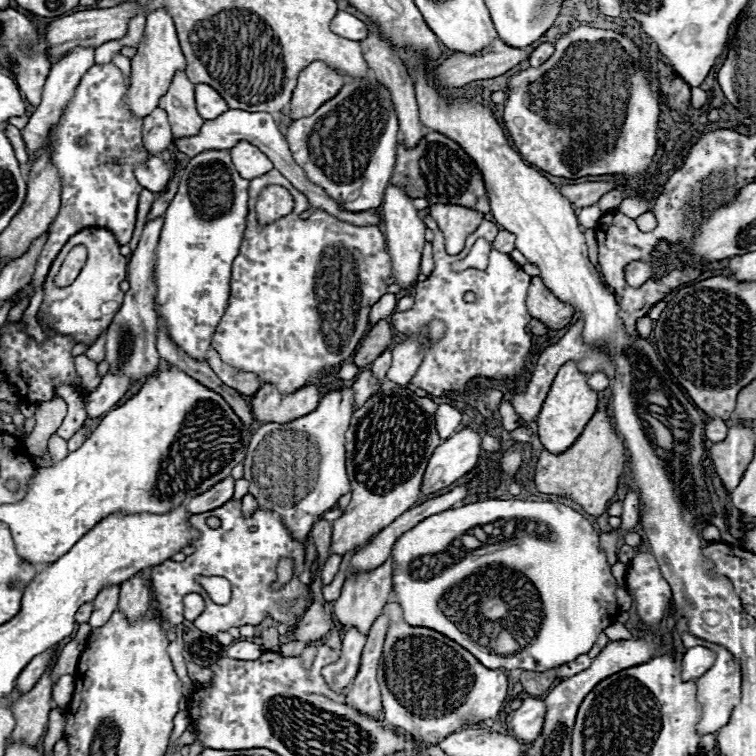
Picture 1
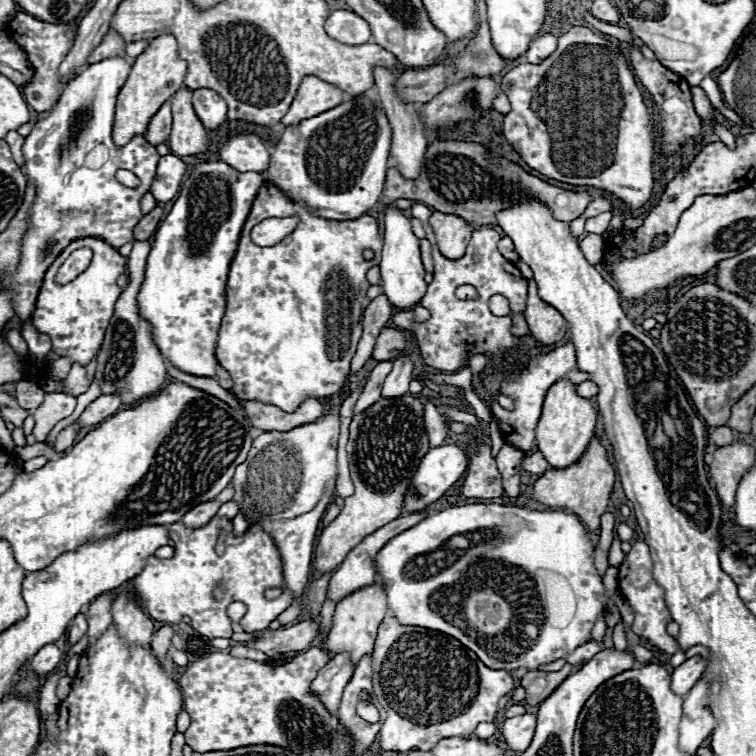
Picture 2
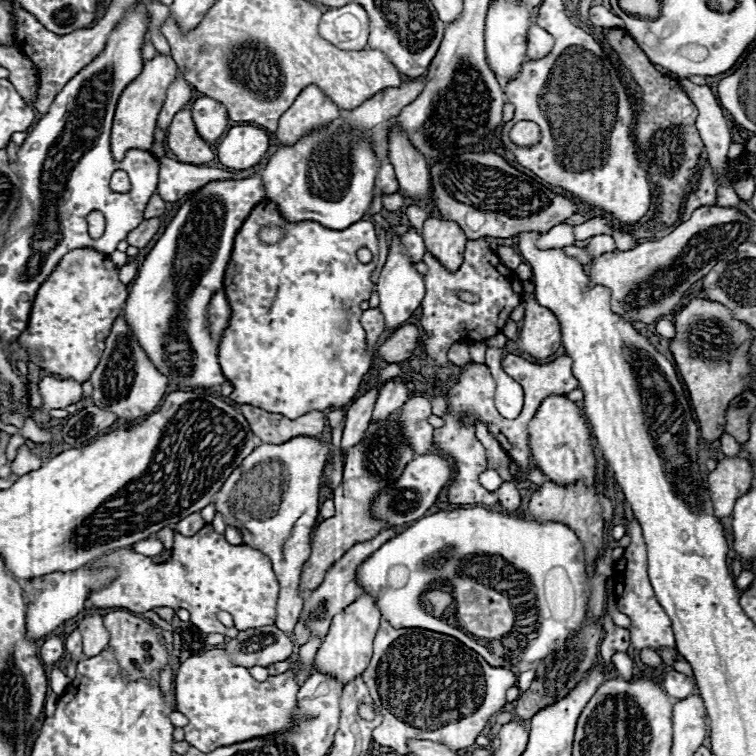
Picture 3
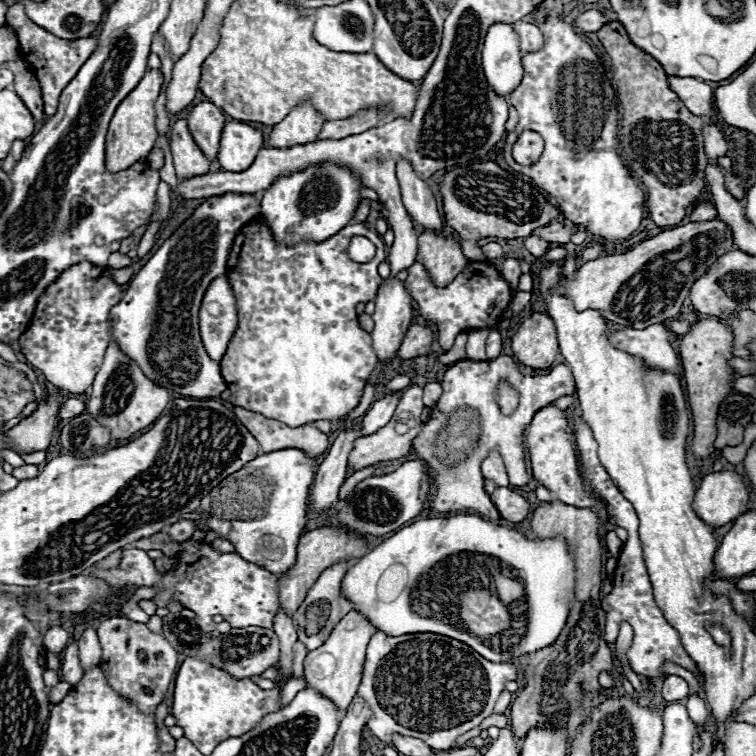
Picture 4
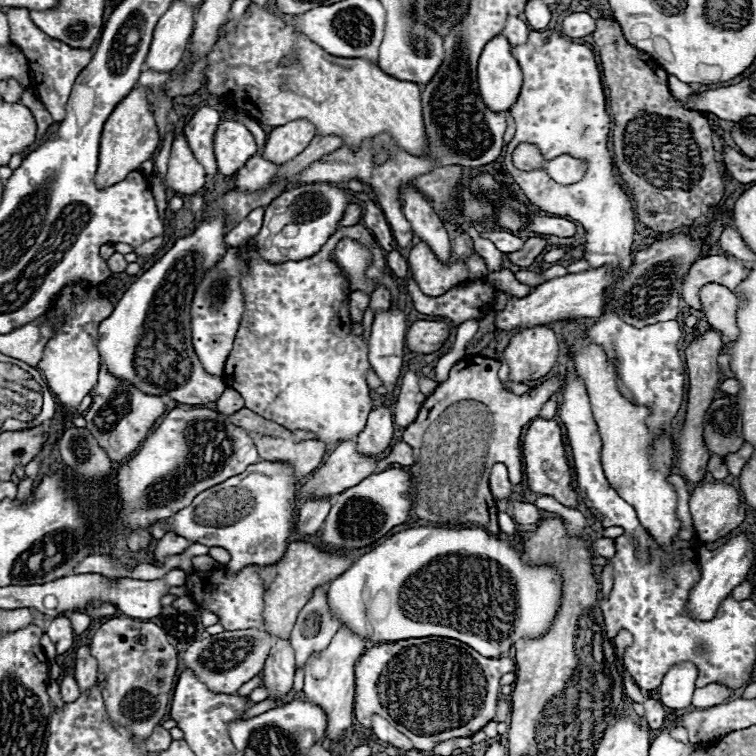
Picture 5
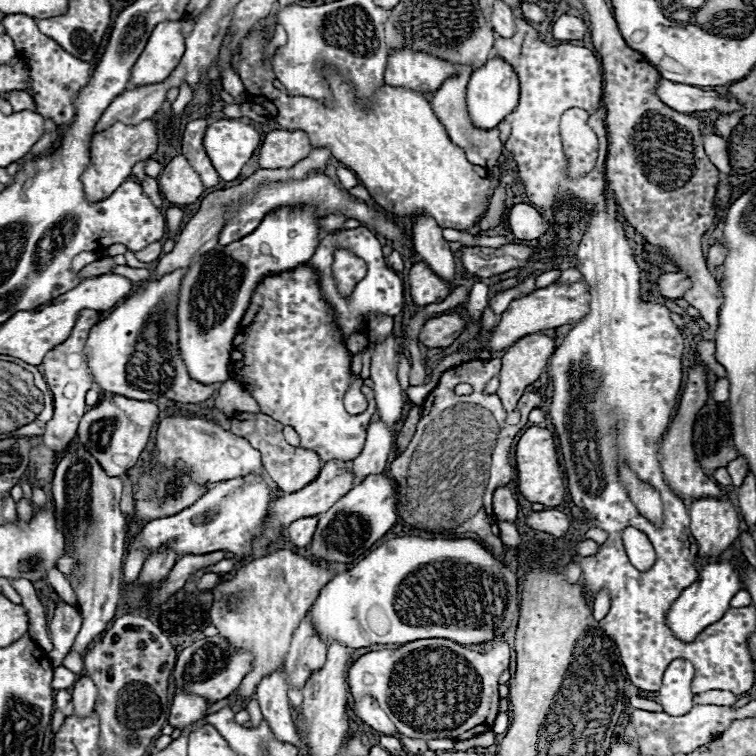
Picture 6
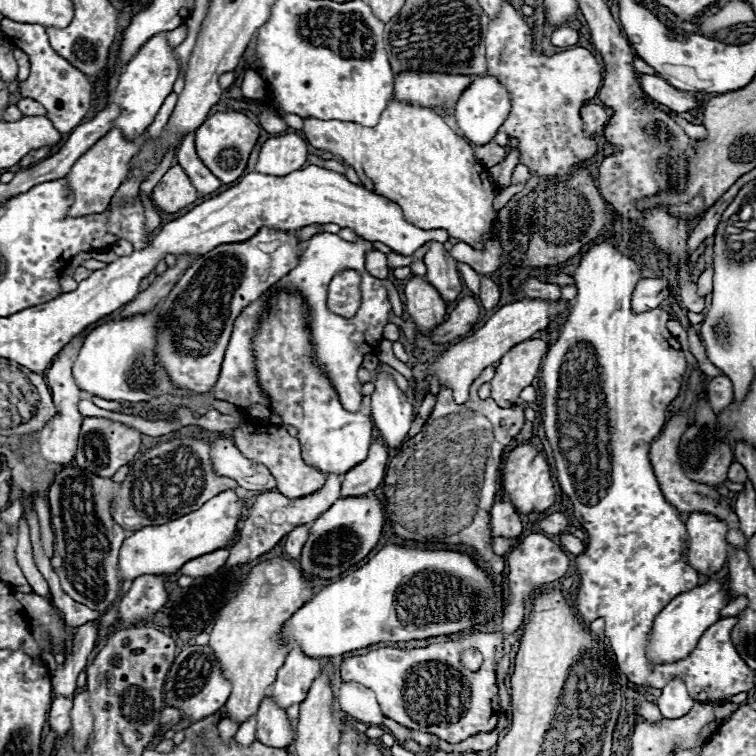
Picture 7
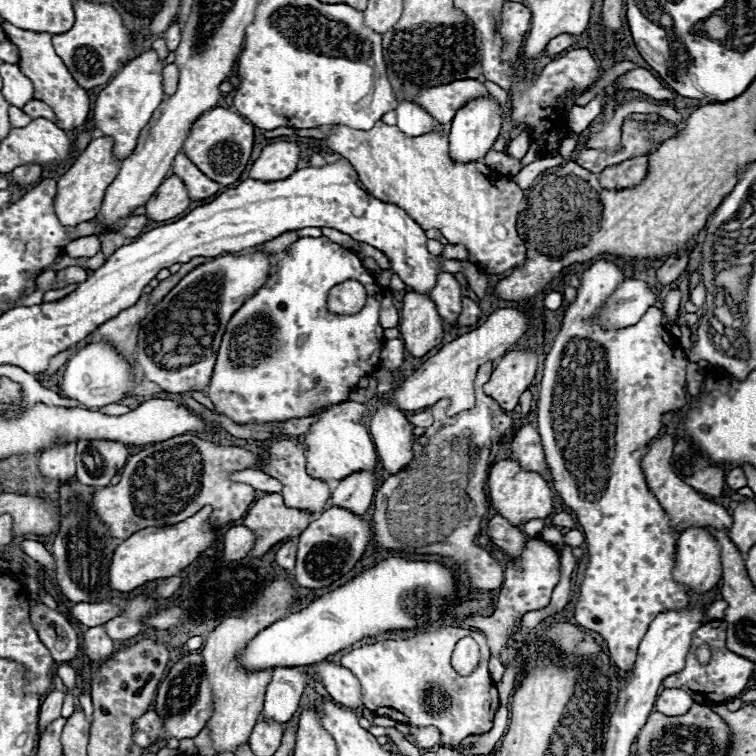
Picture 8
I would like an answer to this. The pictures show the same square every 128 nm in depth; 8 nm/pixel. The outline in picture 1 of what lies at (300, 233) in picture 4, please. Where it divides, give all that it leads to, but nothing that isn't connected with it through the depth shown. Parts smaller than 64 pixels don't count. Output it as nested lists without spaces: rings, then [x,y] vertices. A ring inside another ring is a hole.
[[[372,76],[346,82],[332,102],[308,118],[294,120],[286,130],[294,162],[346,212],[364,212],[382,204],[396,162],[396,138],[398,118],[390,94]]]

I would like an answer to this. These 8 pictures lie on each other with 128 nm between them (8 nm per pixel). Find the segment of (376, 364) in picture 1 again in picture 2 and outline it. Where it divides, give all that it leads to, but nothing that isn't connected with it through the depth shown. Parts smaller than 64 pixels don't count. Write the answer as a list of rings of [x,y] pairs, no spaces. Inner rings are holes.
[[[392,360],[380,362],[380,364],[372,370],[372,374],[370,374],[370,378],[368,378],[368,384],[364,386],[364,392],[360,394],[360,398],[358,398],[356,404],[354,404],[354,414],[366,412],[366,410],[380,398],[380,390],[382,390],[384,378],[390,374],[390,370],[392,370]]]

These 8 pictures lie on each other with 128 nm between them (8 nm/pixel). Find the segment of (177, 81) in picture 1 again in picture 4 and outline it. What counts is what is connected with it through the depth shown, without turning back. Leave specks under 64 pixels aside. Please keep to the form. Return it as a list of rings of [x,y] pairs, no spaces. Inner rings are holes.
[[[176,120],[176,124],[172,126],[170,148],[172,148],[176,176],[180,180],[204,176],[208,172],[208,160],[204,158],[202,150],[192,140],[188,126],[186,126],[186,120]]]

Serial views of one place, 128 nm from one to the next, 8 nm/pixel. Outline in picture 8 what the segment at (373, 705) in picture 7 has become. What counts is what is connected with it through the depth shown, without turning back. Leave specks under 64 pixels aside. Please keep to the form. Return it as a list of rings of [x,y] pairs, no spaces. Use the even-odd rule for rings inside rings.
[[[328,660],[316,662],[312,668],[320,676],[320,682],[324,682],[324,688],[334,702],[348,708],[364,708],[360,702],[360,684],[350,670],[344,670],[340,664]]]

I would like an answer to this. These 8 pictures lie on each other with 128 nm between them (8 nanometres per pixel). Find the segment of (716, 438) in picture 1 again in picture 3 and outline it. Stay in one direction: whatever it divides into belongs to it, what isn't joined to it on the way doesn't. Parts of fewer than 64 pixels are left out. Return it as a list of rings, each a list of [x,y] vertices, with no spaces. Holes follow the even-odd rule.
[[[722,434],[722,436],[720,436],[720,450],[722,450],[728,458],[734,458],[734,456],[738,456],[738,452],[740,452],[740,444],[738,444],[730,434]]]

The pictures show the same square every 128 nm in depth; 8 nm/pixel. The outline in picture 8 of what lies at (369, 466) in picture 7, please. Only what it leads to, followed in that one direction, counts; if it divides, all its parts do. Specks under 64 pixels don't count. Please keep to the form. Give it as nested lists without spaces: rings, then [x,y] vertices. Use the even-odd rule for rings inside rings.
[[[358,472],[340,480],[338,488],[332,492],[332,504],[350,510],[354,516],[362,516],[374,498],[376,472]]]

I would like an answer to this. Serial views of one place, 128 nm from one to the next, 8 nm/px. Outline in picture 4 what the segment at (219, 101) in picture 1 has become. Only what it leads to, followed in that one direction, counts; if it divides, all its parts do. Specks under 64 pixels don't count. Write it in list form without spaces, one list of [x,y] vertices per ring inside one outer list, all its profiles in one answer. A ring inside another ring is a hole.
[[[202,102],[194,106],[194,110],[188,116],[188,128],[208,162],[214,162],[220,146],[220,134],[224,128],[222,110],[212,102]]]

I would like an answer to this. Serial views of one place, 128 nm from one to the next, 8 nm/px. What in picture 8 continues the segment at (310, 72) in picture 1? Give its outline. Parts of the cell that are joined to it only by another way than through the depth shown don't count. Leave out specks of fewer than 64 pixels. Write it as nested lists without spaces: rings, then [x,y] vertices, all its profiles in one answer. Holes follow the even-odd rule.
[[[276,142],[262,150],[260,158],[250,168],[252,180],[276,182],[288,178],[298,164],[300,148],[292,142]]]

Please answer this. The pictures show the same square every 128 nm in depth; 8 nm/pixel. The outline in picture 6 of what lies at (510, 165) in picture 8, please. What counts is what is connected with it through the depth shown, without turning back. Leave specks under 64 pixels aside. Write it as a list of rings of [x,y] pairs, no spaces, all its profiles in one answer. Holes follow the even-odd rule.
[[[458,66],[458,76],[446,80],[440,90],[436,90],[432,94],[432,108],[436,110],[436,116],[440,118],[440,122],[444,124],[446,132],[448,132],[448,138],[464,148],[466,152],[466,158],[468,162],[476,164],[476,166],[482,166],[482,168],[492,168],[498,164],[498,158],[502,156],[502,150],[504,150],[504,144],[500,142],[498,138],[498,128],[494,130],[478,130],[476,126],[472,126],[470,118],[468,118],[468,112],[466,112],[466,84],[470,80],[470,70],[468,66]]]

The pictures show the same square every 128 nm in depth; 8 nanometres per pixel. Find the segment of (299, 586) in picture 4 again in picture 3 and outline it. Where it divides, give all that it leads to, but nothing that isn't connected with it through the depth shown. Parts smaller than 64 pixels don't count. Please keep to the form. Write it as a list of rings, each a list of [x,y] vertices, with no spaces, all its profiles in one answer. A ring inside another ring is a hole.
[[[394,416],[386,418],[384,422],[372,422],[366,430],[366,440],[352,450],[346,452],[344,462],[344,478],[342,488],[334,490],[334,502],[336,502],[336,516],[324,520],[316,526],[312,532],[312,552],[306,560],[302,574],[300,574],[300,592],[314,590],[324,580],[324,574],[332,562],[336,562],[346,550],[350,550],[356,542],[372,540],[382,528],[386,528],[384,522],[374,520],[370,516],[370,504],[376,494],[382,492],[386,482],[392,482],[392,478],[400,476],[400,470],[414,458],[416,454],[408,450],[408,444],[404,438],[400,438],[400,430],[396,430]]]

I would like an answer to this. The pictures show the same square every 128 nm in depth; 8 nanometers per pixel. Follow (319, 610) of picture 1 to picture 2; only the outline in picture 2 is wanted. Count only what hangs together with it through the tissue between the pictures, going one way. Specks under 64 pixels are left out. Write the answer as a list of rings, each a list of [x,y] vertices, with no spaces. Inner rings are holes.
[[[310,618],[302,620],[296,626],[280,628],[280,630],[256,630],[254,638],[244,642],[244,646],[264,652],[270,658],[278,658],[286,652],[298,652],[308,648],[308,644],[318,636],[318,622],[312,622]]]

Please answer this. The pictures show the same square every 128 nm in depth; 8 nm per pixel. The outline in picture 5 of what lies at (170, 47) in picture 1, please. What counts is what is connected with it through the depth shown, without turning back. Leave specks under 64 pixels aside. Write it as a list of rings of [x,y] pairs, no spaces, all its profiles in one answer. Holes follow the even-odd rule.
[[[134,88],[124,100],[120,100],[120,104],[114,108],[114,112],[104,124],[102,138],[100,138],[98,172],[94,176],[96,186],[102,190],[116,182],[122,182],[132,170],[136,170],[142,162],[146,162],[156,152],[158,144],[160,144],[160,136],[158,136],[154,116],[148,110],[144,88]]]

